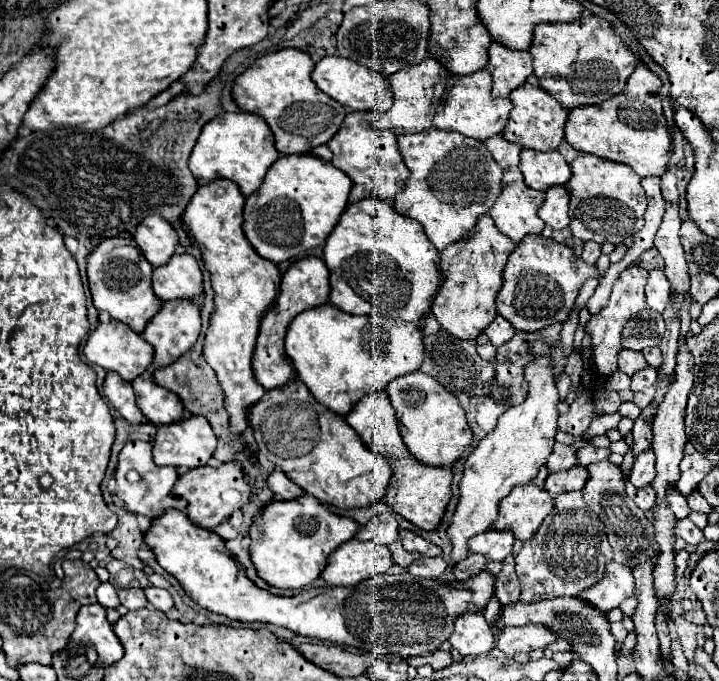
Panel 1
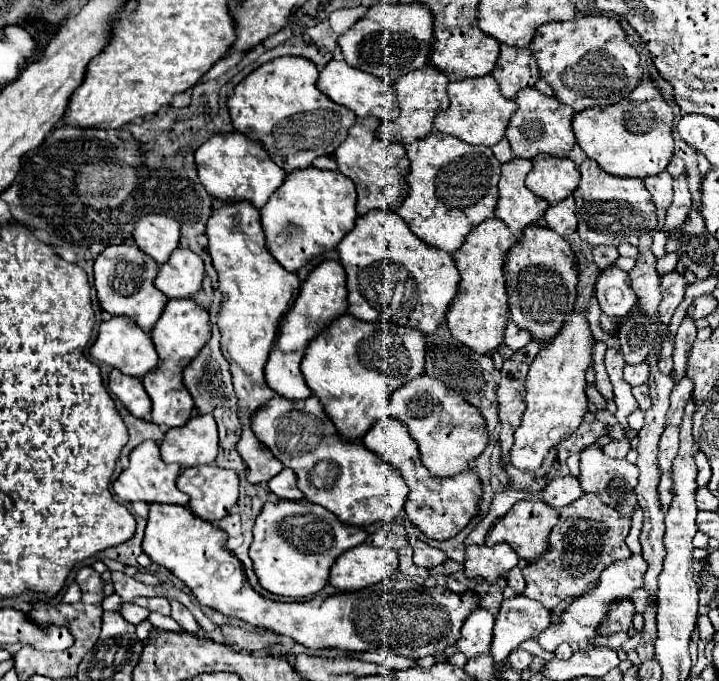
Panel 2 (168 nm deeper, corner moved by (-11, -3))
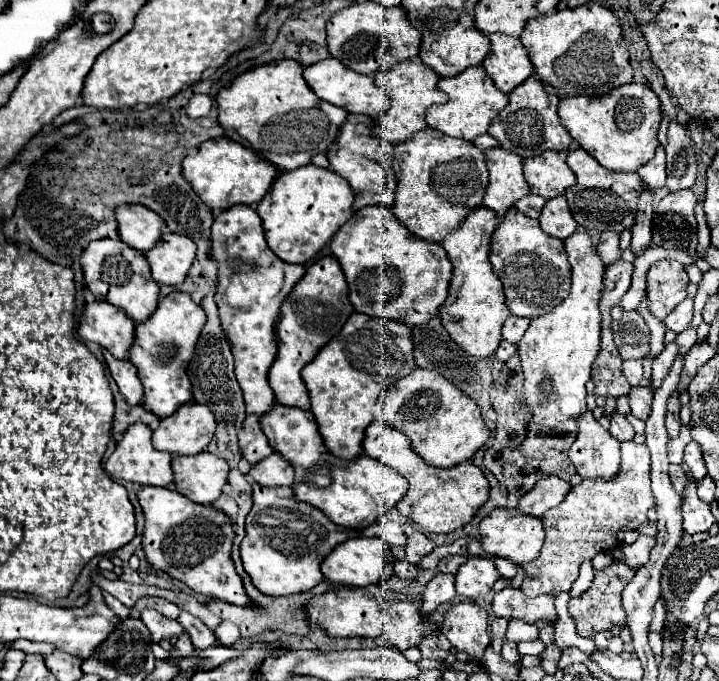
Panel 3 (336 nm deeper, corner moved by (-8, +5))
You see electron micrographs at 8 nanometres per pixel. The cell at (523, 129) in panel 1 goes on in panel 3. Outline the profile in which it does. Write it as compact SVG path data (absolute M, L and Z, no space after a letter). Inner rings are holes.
M532 75L508 95L508 105L494 117L492 125L488 127L488 133L496 137L502 149L520 155L522 159L538 157L548 149L550 151L568 151L574 139L560 125L556 109L558 109L558 97L548 95L544 91L542 81Z

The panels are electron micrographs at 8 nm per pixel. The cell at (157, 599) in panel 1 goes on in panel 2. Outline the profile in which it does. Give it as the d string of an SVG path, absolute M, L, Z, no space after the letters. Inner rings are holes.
M169 601L169 603L171 603L171 617L181 625L181 629L185 629L187 633L195 635L199 625L197 625L195 617L191 615L191 611L183 603L179 603L179 601Z

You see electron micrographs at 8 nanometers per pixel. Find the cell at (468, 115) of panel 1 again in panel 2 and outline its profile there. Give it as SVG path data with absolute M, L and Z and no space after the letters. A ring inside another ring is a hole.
M493 75L469 77L463 81L449 83L447 95L451 101L449 109L435 117L435 127L441 133L453 135L471 145L487 145L487 147L493 147L495 143L499 143L505 137L505 131L517 109L517 103L513 99L507 99L501 95L499 83L495 81Z

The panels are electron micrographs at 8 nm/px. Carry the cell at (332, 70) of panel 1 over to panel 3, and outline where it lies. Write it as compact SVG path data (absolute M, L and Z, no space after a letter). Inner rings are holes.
M328 57L320 63L314 63L310 67L304 69L304 79L306 83L310 85L310 89L322 99L322 101L328 101L336 107L342 107L346 109L348 113L354 113L354 115L368 115L368 117L378 117L380 113L386 113L388 111L388 105L390 105L390 99L388 95L374 83L374 79L370 75L358 75L358 73L352 73L350 69L344 69L344 65L340 65L340 61Z

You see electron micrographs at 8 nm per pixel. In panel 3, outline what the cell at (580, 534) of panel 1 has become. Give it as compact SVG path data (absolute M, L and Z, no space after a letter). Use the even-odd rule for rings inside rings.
M634 441L622 443L622 463L620 471L604 481L582 481L568 491L568 497L542 515L542 525L546 531L544 545L538 559L524 563L526 579L522 583L522 593L526 597L538 595L560 595L570 591L578 577L578 569L584 559L594 559L600 551L608 551L622 545L626 529L638 529L648 521L648 509L654 505L650 491L650 453L646 445Z

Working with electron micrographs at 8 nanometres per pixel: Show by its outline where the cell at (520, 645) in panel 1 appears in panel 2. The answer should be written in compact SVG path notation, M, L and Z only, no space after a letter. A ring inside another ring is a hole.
M631 555L629 559L625 561L615 561L613 565L609 565L601 579L599 579L599 585L595 589L591 589L589 593L581 595L581 597L575 597L567 607L565 611L559 615L559 621L557 623L551 623L543 633L539 633L537 637L537 643L547 649L547 651L555 651L561 643L583 643L583 641L589 641L593 637L599 635L599 625L601 621L607 617L609 613L609 607L617 601L623 601L623 599L631 599L631 595L643 587L643 575L647 571L647 563L643 561L641 555Z

